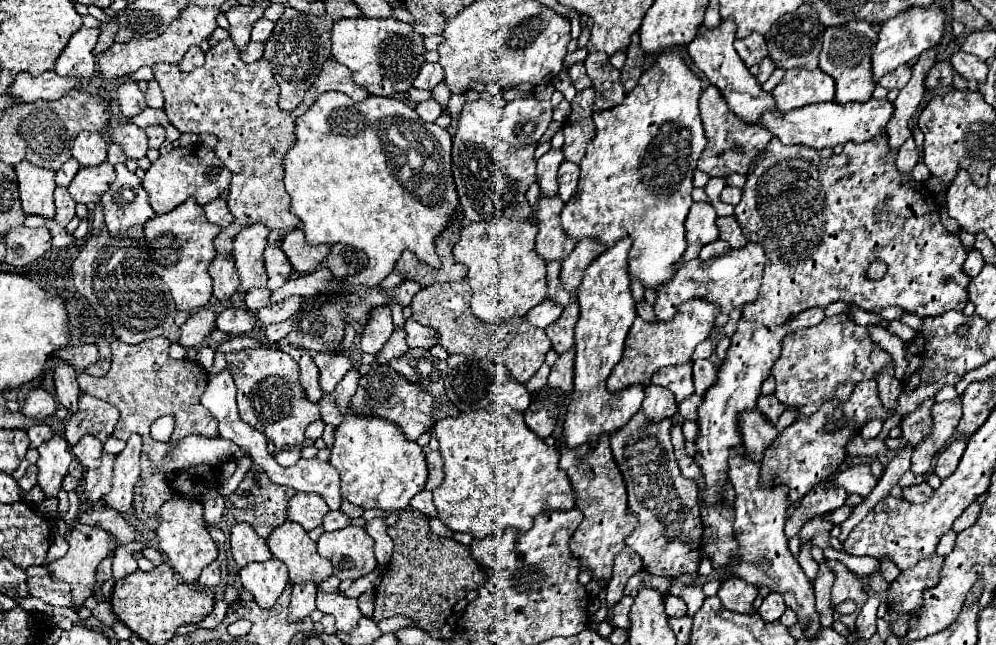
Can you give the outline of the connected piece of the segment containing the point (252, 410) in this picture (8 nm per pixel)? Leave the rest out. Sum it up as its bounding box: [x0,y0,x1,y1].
[226,347,322,449]

